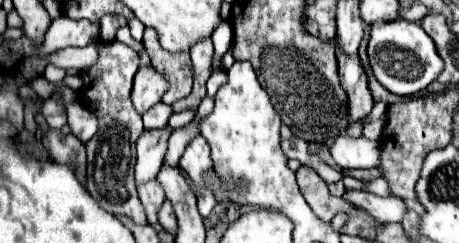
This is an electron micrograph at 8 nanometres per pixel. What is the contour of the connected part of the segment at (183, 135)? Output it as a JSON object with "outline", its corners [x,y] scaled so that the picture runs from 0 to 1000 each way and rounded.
{"outline":[[[414,510],[414,519],[405,519],[405,527],[388,527],[388,535],[379,535],[375,543],[375,560],[370,560],[370,576],[366,576],[366,617],[362,617],[362,642],[357,642],[357,667],[370,683],[388,683],[388,667],[392,667],[392,642],[397,642],[397,626],[401,626],[401,609],[405,609],[405,593],[410,593],[410,576],[418,576],[418,560],[427,560],[431,551],[431,535],[427,535],[427,519],[423,510]]]}

